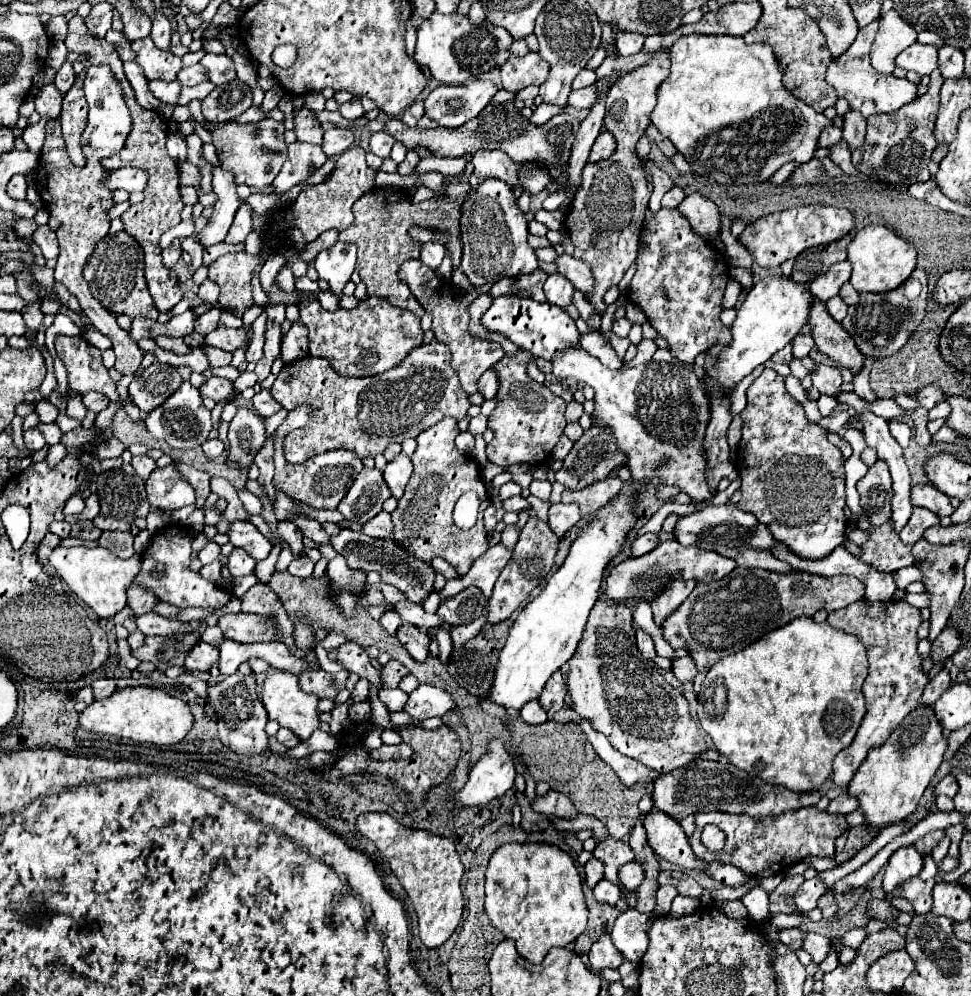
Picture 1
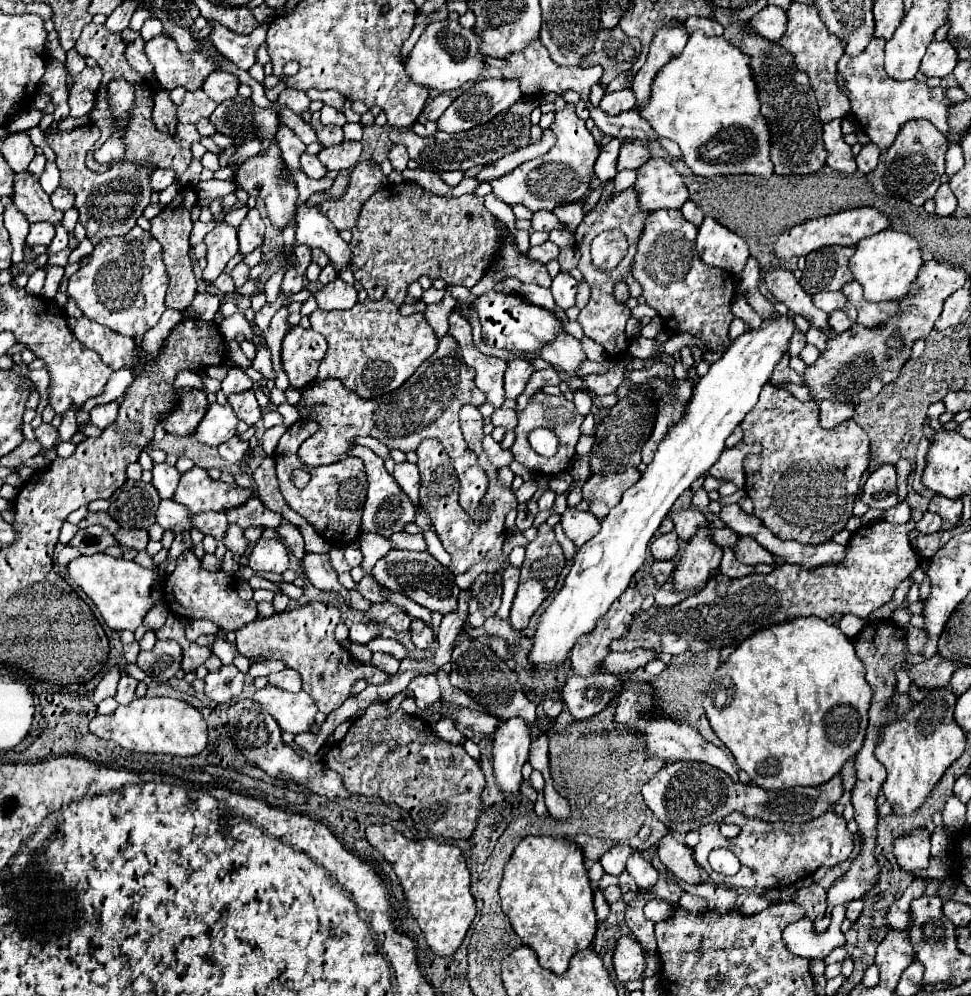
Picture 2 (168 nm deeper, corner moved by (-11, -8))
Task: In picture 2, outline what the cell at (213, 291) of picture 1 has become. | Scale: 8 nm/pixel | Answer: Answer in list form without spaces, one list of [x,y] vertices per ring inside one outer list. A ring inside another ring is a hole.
[[[222,273],[222,275],[216,279],[216,287],[218,287],[218,291],[224,293],[224,295],[232,295],[232,293],[234,293],[234,281],[232,281],[232,277],[230,277],[228,273]]]

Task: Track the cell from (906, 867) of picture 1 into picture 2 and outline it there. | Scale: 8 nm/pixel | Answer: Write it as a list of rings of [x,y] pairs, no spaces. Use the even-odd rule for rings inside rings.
[[[916,827],[906,835],[894,839],[894,857],[904,871],[924,869],[930,859],[930,833],[924,827]]]

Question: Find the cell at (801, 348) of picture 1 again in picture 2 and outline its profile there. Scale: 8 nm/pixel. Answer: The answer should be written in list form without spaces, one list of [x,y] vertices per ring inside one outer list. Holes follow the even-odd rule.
[[[794,329],[794,333],[792,333],[794,337],[790,339],[790,345],[788,345],[788,353],[792,355],[792,357],[796,357],[800,351],[802,351],[802,347],[806,345],[806,335],[800,331],[800,329]]]

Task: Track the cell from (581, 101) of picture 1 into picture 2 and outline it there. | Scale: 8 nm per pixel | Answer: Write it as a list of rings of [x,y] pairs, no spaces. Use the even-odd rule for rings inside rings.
[[[620,89],[620,91],[604,95],[602,101],[600,101],[600,109],[606,115],[620,115],[624,111],[634,109],[634,103],[636,103],[634,93],[630,89]]]

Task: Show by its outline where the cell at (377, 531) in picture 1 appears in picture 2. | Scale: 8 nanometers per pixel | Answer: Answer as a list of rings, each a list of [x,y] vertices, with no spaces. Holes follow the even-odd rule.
[[[396,533],[390,537],[394,543],[394,549],[408,549],[408,551],[426,551],[426,541],[422,535],[410,535],[410,533]]]

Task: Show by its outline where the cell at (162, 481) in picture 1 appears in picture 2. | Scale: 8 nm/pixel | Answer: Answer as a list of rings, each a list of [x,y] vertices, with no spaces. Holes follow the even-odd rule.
[[[192,467],[180,479],[174,495],[176,503],[182,503],[192,513],[202,511],[228,511],[244,505],[252,497],[252,489],[230,487],[220,479],[212,479],[206,469]]]

